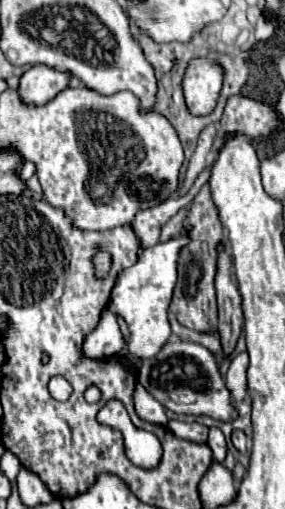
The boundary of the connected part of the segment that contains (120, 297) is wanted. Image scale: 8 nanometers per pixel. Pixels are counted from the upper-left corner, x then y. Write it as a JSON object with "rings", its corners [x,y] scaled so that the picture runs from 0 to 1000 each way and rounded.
{"rings":[[[646,446],[632,462],[604,466],[582,477],[554,477],[484,501],[477,521],[435,528],[407,564],[393,568],[386,611],[428,619],[463,650],[463,686],[491,686],[491,705],[533,705],[561,694],[561,686],[596,666],[596,635],[589,635],[589,599],[604,587],[604,568],[618,560],[618,525],[632,489],[667,473],[667,446]]]}

